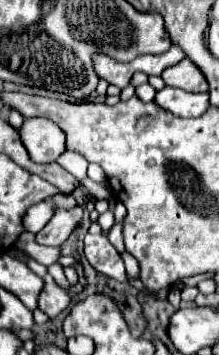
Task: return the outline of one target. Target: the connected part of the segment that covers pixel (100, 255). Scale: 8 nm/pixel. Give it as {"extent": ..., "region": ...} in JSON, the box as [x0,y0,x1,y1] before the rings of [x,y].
{"extent":[85,235,129,283],"region":[[[85,235],[85,257],[87,261],[103,275],[117,279],[121,283],[129,283],[125,267],[123,267],[123,259],[121,255],[115,251],[115,247],[107,241],[107,237],[103,235]]]}

